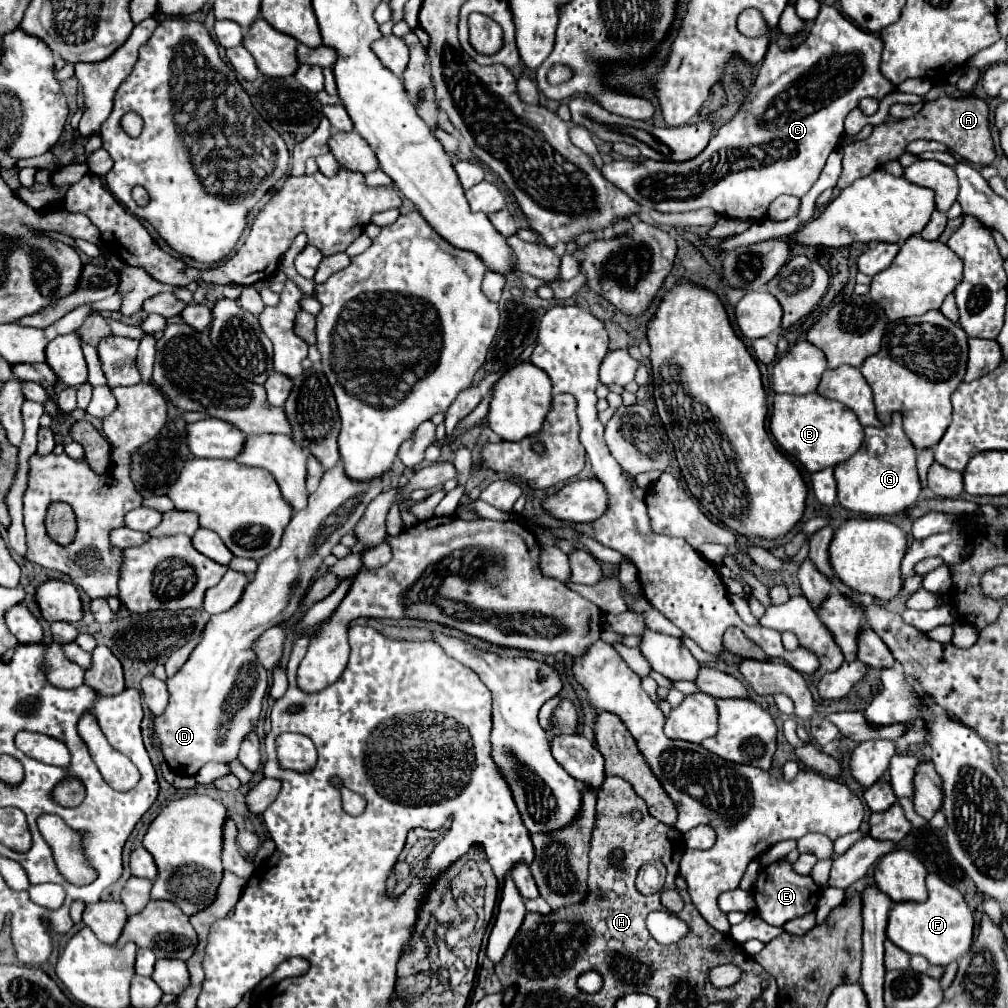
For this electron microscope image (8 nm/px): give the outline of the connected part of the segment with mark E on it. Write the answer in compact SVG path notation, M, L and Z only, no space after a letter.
M777 861L759 871L753 889L753 899L755 899L755 913L763 921L775 927L783 927L787 921L815 911L815 905L819 901L819 887L809 875L797 875L787 861Z

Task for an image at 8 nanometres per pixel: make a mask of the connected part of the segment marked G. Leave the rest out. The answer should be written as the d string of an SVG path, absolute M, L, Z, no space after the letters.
M893 413L893 421L881 429L867 427L865 443L861 445L861 449L847 461L835 465L835 479L837 501L849 511L877 517L911 509L921 497L921 483L915 469L915 447L903 431L901 415Z

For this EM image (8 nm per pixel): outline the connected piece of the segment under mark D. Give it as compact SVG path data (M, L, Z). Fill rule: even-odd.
M341 463L335 469L327 471L323 475L317 491L309 495L307 507L301 511L295 511L295 515L291 517L289 525L285 527L281 545L275 549L275 553L269 553L269 557L261 559L253 579L247 583L245 593L241 595L241 601L237 601L237 605L225 613L211 615L211 619L205 625L203 639L193 649L187 663L171 679L167 679L167 687L169 687L169 695L171 695L169 705L163 711L163 715L159 715L153 721L153 729L155 729L157 737L161 739L163 757L167 761L167 765L177 775L195 775L209 761L231 763L233 759L237 759L241 741L257 727L259 713L261 713L261 701L263 701L267 687L269 687L267 671L259 663L259 659L253 651L253 643L257 641L257 637L261 637L261 633L265 633L267 629L271 629L275 625L285 623L287 619L291 619L299 611L301 601L311 585L311 579L315 577L315 573L323 565L323 559L327 555L331 555L331 549L341 541L343 535L353 533L365 507L381 491L383 491L383 481L371 481L371 483L351 481L345 475Z

